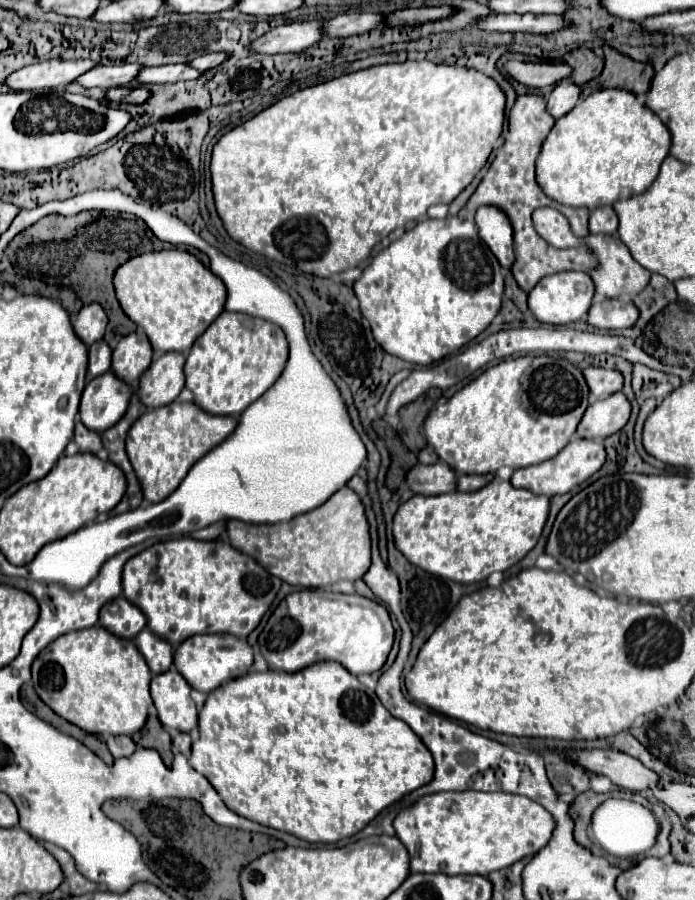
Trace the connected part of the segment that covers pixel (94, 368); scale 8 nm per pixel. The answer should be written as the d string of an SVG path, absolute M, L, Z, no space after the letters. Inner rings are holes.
M100 340L100 342L94 342L90 348L88 348L88 380L90 378L96 378L104 372L110 370L110 362L112 362L112 348L108 346L106 340Z

